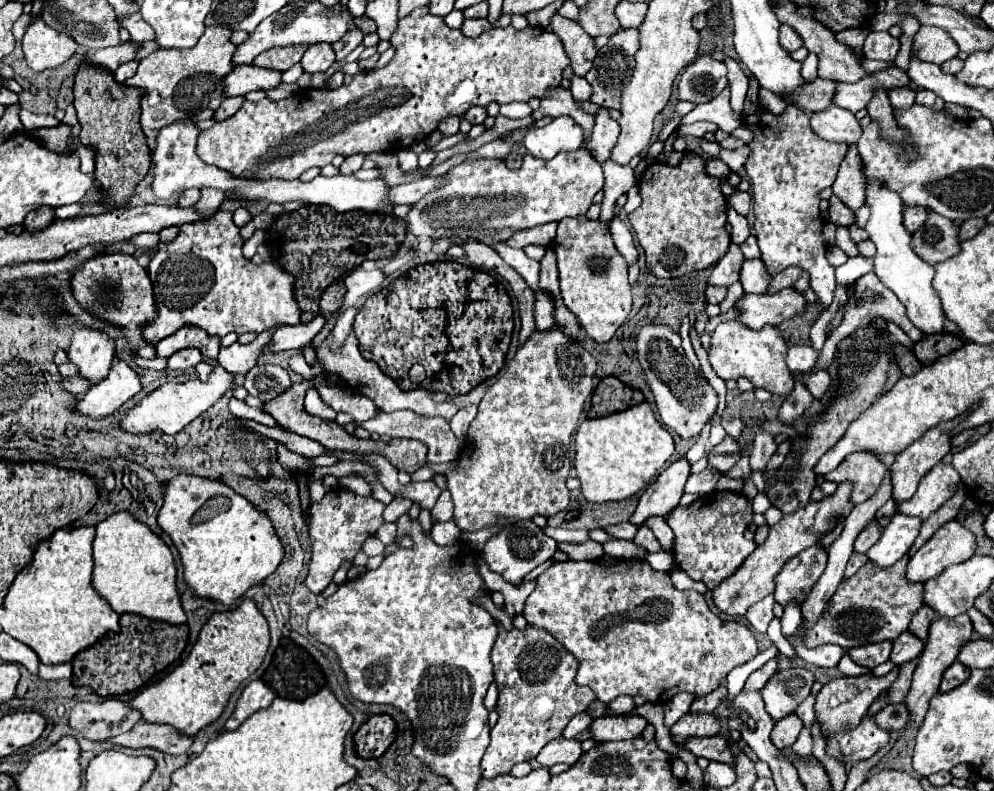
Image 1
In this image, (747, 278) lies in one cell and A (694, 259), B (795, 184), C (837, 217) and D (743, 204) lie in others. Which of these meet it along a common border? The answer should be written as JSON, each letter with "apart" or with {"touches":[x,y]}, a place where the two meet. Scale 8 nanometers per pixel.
{"A":"apart","B":{"touches":[765,267]},"C":"apart","D":"apart"}

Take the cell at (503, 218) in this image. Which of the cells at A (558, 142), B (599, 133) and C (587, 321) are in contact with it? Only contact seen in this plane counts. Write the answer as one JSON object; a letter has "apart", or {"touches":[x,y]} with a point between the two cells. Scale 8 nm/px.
{"A":{"touches":[553,156]},"B":{"touches":[591,155]},"C":{"touches":[571,217]}}

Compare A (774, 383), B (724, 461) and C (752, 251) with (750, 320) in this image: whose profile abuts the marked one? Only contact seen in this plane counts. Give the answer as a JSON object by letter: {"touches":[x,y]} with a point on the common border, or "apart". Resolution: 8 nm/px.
{"A":{"touches":[754,329]},"B":"apart","C":"apart"}

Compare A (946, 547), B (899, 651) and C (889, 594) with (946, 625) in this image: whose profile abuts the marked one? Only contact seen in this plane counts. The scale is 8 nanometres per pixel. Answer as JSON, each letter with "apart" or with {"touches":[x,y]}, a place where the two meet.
{"A":"apart","B":{"touches":[922,649]},"C":"apart"}

